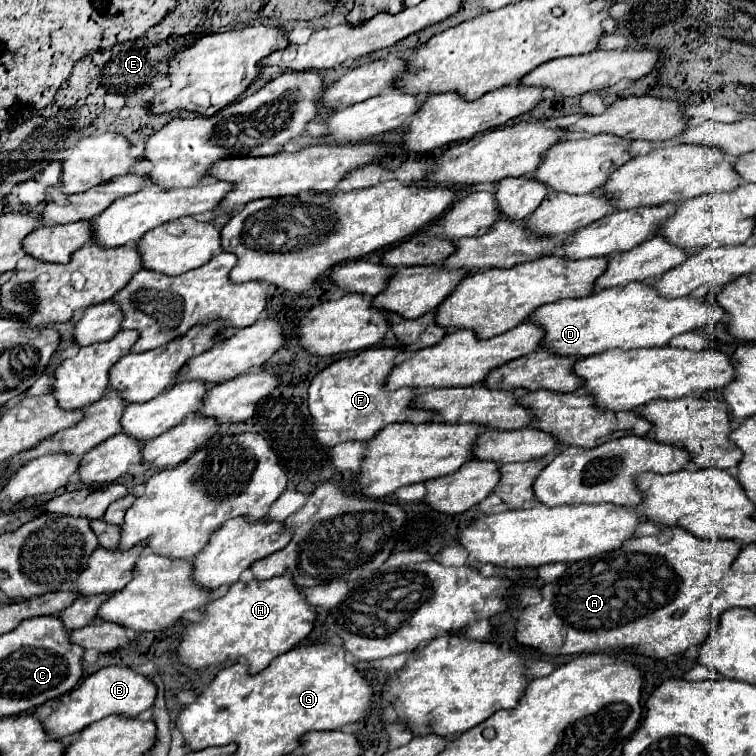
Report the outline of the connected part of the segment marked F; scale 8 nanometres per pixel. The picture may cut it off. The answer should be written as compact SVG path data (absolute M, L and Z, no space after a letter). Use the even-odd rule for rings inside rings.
M402 348L364 350L358 356L330 364L314 376L308 388L308 410L312 414L316 440L324 448L332 448L340 442L368 442L376 432L394 422L430 422L432 412L408 406L416 396L412 388L400 388L394 392L384 390L384 380L394 368L394 358L400 352Z

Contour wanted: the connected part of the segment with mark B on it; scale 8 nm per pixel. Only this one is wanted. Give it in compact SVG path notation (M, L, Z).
M108 666L84 678L84 682L78 688L64 694L60 698L60 704L52 710L48 718L42 720L42 724L52 740L64 740L68 736L78 734L92 722L98 722L112 714L134 718L140 712L148 710L154 704L154 698L156 698L156 686L152 686L152 682L148 682L144 674L138 674L126 666Z

